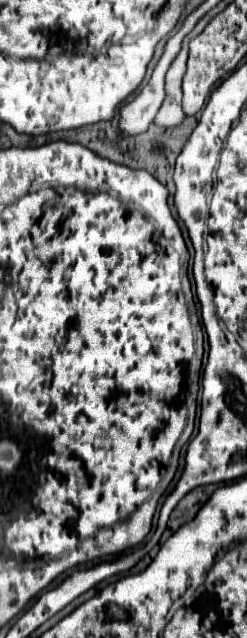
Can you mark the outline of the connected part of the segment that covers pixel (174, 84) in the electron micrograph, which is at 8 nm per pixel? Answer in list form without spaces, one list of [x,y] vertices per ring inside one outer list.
[[[190,35],[184,37],[182,41],[182,49],[178,51],[176,59],[172,61],[168,73],[166,73],[166,97],[164,103],[160,107],[160,111],[154,117],[154,125],[160,127],[176,127],[184,121],[184,113],[182,113],[182,75],[186,71],[186,59],[188,59],[188,43],[190,43]]]

